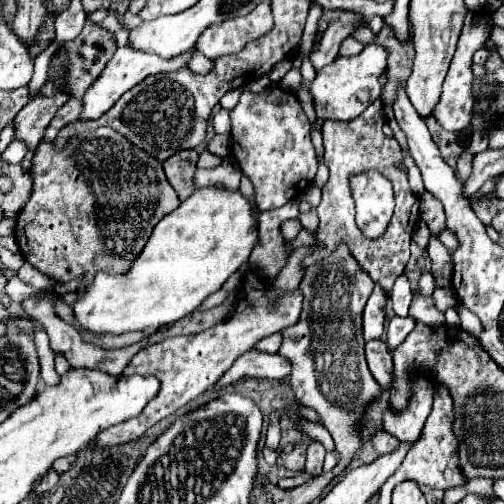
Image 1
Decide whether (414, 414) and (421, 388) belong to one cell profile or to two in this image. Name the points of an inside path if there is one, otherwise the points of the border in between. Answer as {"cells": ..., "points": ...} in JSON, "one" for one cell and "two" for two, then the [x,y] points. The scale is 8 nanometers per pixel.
{"cells":"one","points":[[424,402]]}

